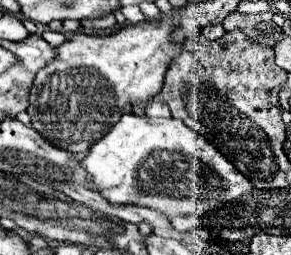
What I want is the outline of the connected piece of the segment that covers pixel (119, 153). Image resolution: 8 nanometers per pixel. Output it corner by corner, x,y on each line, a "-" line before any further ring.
135,114
121,116
111,132
89,148
81,160
81,166
89,174
91,188
99,192
107,202
147,206
151,210
159,210
165,218
203,216
253,190
253,182
241,176
241,172
217,148
213,148
213,144
205,142
191,128
185,128
181,120
173,118
149,118

